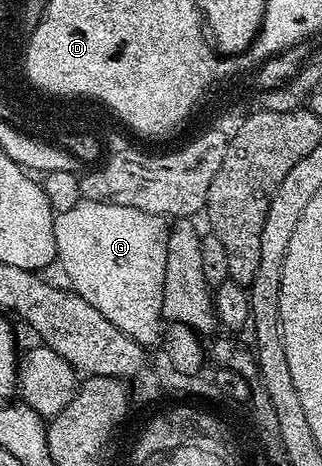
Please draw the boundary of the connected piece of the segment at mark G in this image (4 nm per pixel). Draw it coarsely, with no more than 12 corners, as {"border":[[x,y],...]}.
{"border":[[78,201],[54,217],[71,289],[134,341],[162,327],[169,223]]}

